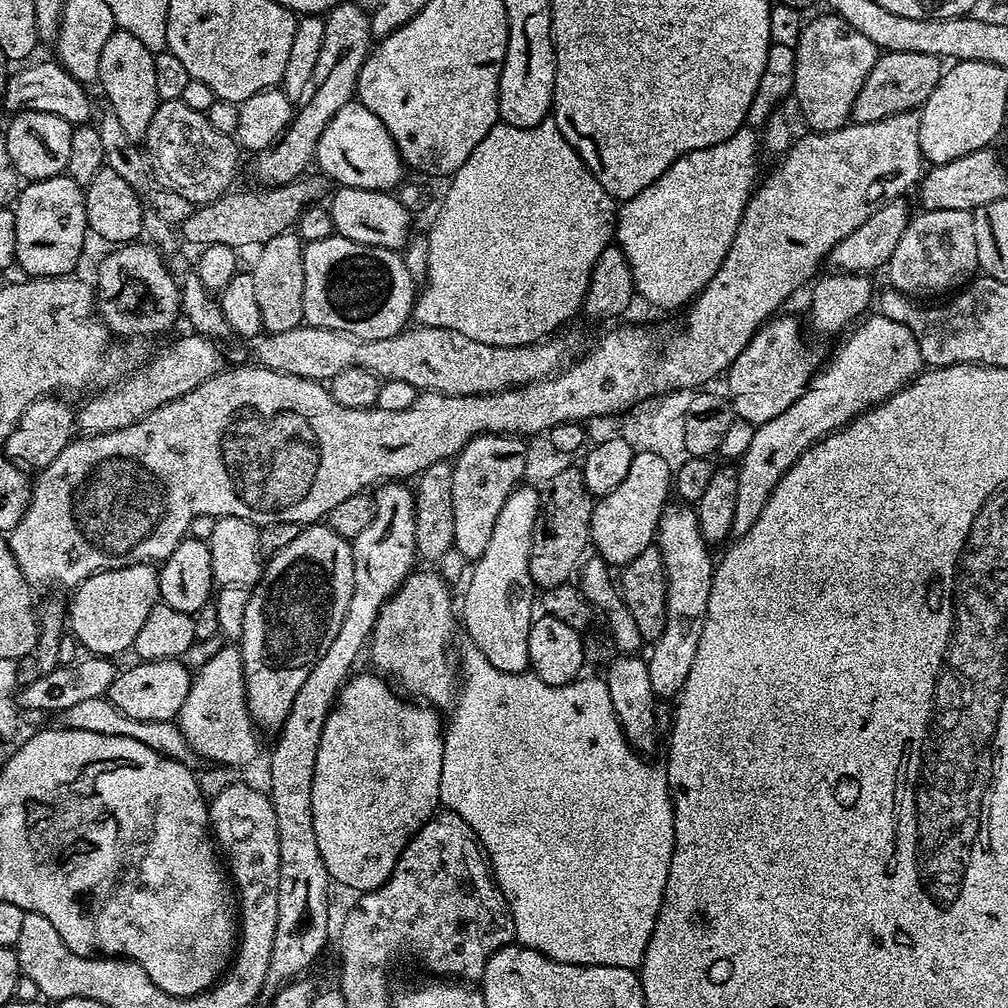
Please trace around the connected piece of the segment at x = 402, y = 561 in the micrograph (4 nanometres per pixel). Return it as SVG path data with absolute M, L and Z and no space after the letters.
M384 482L374 492L374 518L362 534L352 541L354 554L354 594L350 594L350 606L346 618L342 618L342 626L338 626L338 634L334 642L330 642L330 650L314 662L314 670L310 670L310 678L302 682L302 690L292 703L290 714L283 728L275 737L276 749L272 752L272 761L268 764L268 785L266 791L274 806L274 818L278 818L278 930L274 936L274 954L268 971L267 987L276 990L281 986L305 975L304 972L324 952L328 944L328 884L330 877L326 870L326 862L322 862L322 854L318 854L318 838L314 838L314 810L312 809L312 787L314 786L314 762L318 758L318 742L322 738L322 726L326 726L326 718L332 705L336 703L336 695L340 693L345 680L353 675L356 659L360 651L365 651L369 643L372 627L376 625L382 606L403 584L404 579L412 575L417 563L416 554L416 498L411 487L404 482Z

